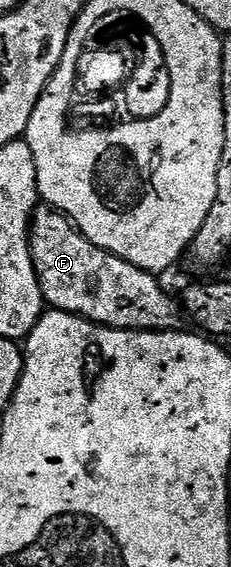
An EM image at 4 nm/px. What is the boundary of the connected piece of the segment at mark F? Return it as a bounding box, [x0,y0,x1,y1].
[30,205,187,331]

